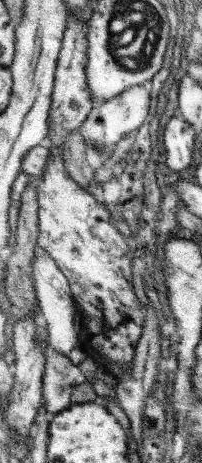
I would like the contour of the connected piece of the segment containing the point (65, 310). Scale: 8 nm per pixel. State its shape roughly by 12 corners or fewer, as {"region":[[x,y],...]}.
{"region":[[39,245],[34,274],[48,347],[68,356],[74,330],[71,284]]}

